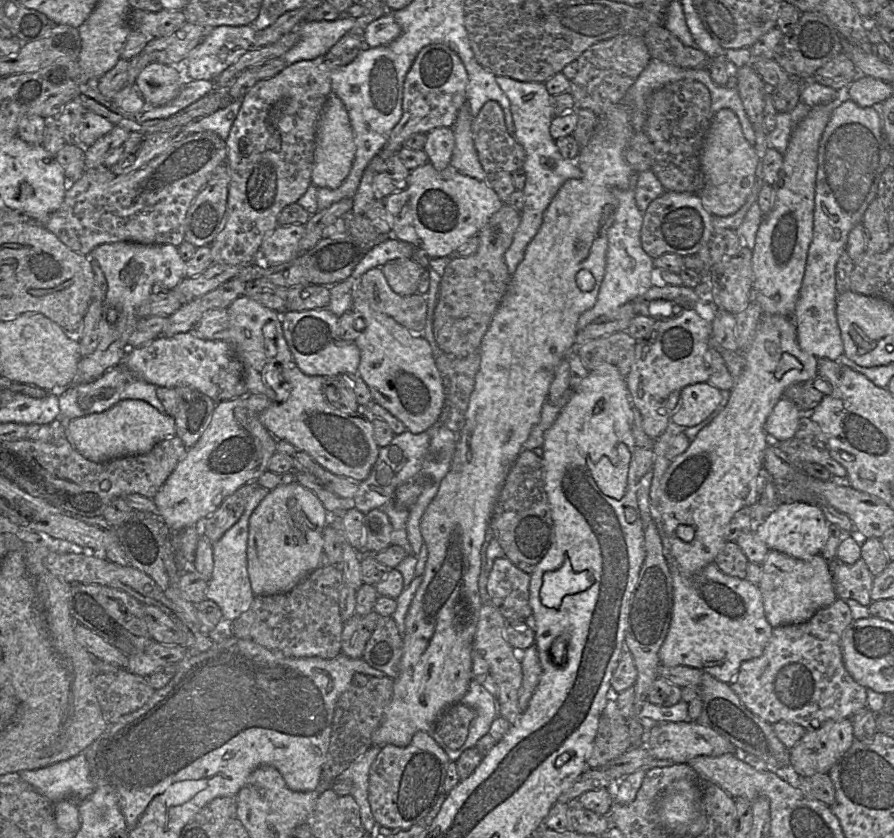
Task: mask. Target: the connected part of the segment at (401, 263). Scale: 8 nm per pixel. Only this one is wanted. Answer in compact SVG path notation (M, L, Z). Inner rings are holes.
M412 258L388 261L381 269L391 289L401 296L417 293L420 277L426 270Z

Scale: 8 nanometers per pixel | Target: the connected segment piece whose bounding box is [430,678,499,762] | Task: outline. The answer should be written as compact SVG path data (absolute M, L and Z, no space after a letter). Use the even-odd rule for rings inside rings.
M474 678L471 680L469 689L460 702L476 712L476 716L469 727L468 737L462 747L452 750L444 743L436 731L430 733L431 737L446 752L450 761L454 762L464 751L475 747L478 740L489 733L492 722L499 716L498 700Z

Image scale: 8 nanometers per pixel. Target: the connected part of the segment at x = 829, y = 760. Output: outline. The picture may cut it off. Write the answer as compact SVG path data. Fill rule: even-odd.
M852 718L829 720L819 728L807 731L800 742L790 751L790 763L801 777L828 773L854 741Z

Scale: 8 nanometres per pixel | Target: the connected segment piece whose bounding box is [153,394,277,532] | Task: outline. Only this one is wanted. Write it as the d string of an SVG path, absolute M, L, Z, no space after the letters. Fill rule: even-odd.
M246 394L217 402L207 428L197 442L187 449L183 458L153 497L157 512L171 532L181 531L186 527L194 526L199 520L204 520L227 496L247 483L257 482L261 474L267 470L268 462L276 452L277 440L259 422L258 416L270 403L271 401L262 394Z

